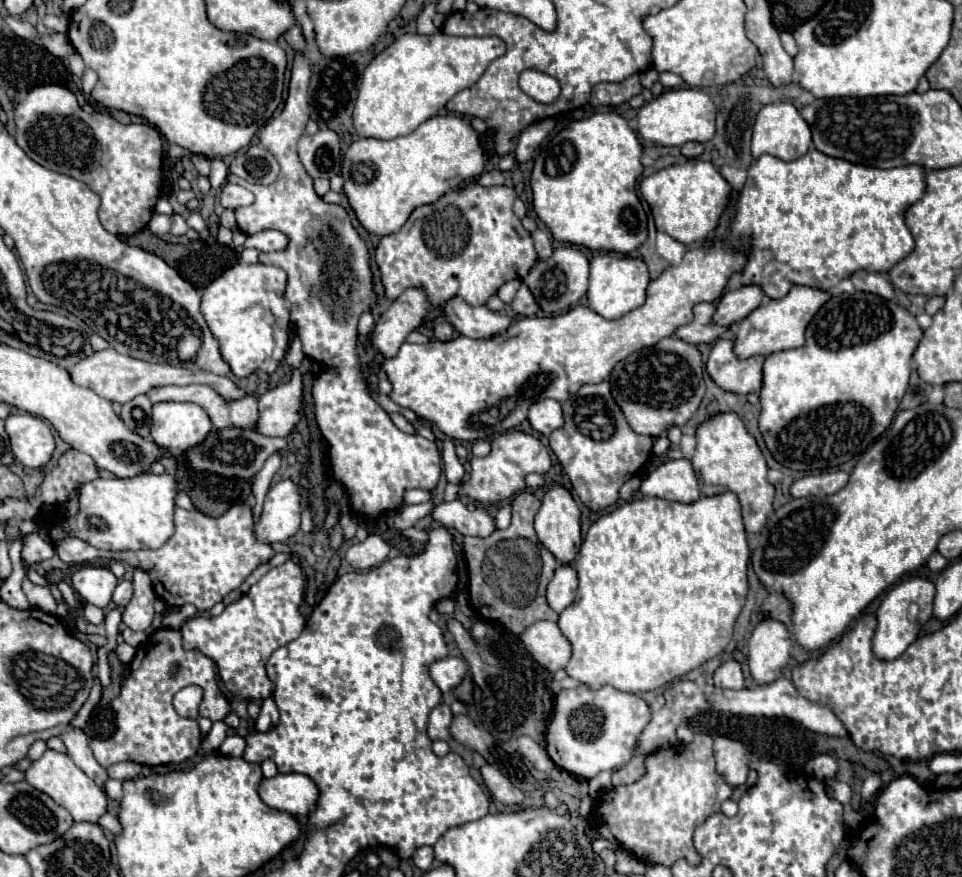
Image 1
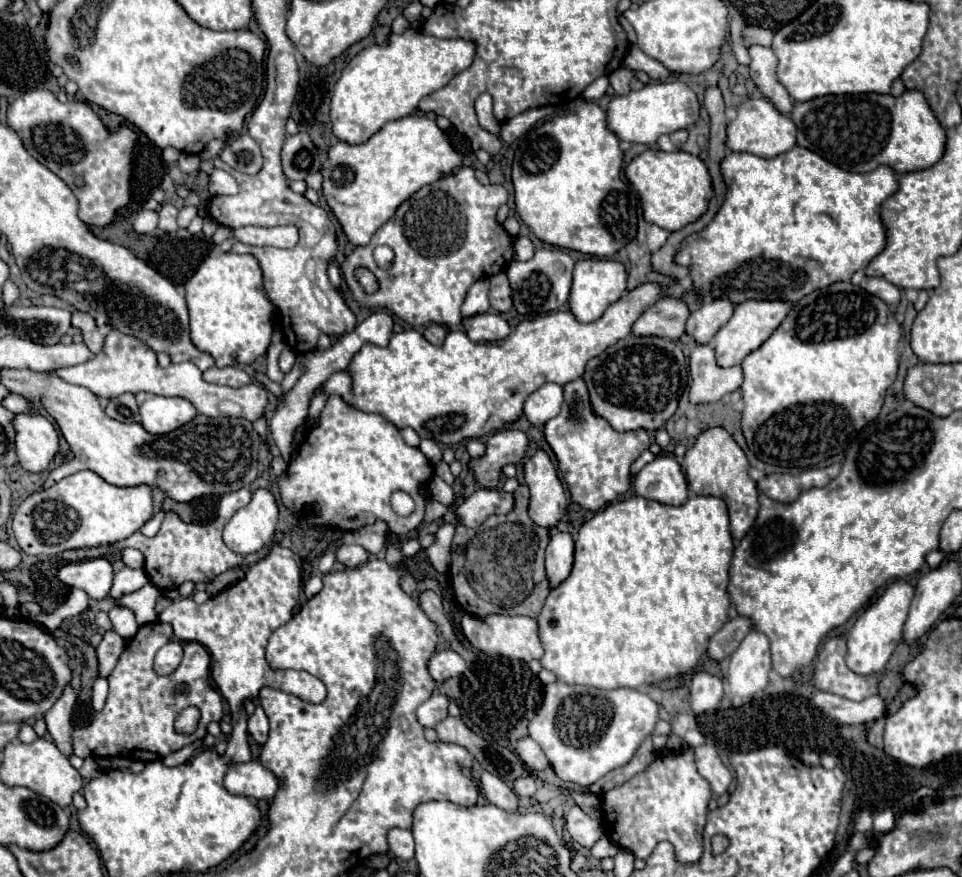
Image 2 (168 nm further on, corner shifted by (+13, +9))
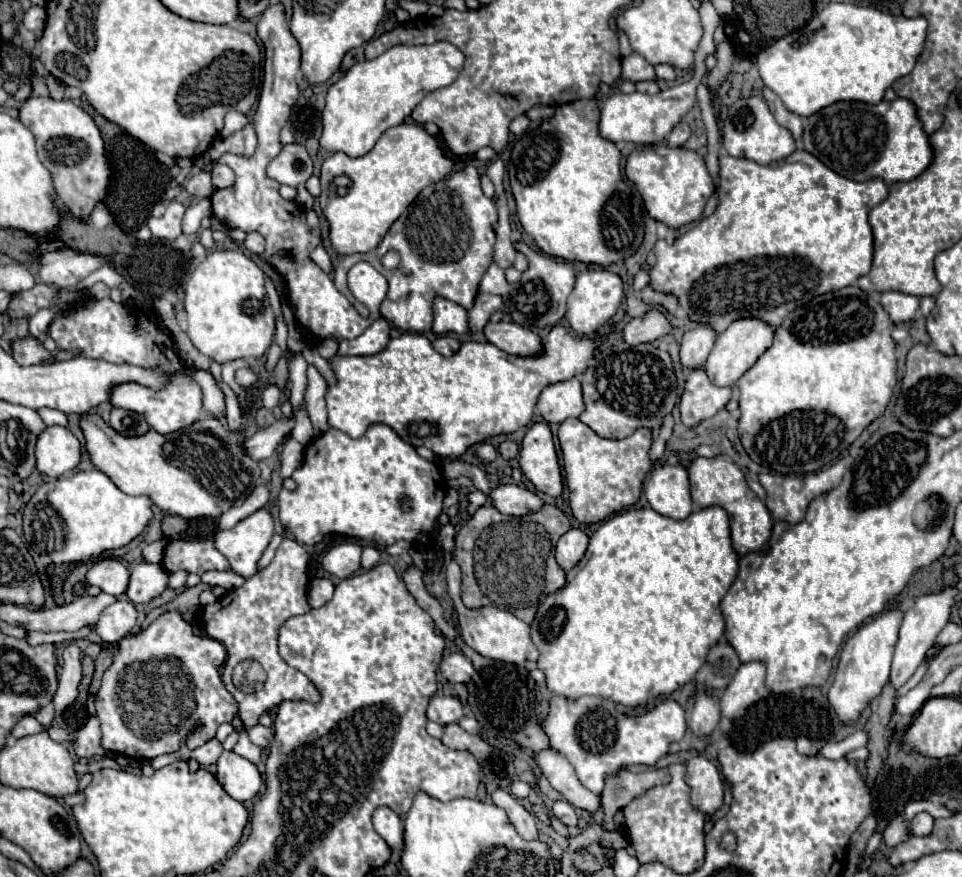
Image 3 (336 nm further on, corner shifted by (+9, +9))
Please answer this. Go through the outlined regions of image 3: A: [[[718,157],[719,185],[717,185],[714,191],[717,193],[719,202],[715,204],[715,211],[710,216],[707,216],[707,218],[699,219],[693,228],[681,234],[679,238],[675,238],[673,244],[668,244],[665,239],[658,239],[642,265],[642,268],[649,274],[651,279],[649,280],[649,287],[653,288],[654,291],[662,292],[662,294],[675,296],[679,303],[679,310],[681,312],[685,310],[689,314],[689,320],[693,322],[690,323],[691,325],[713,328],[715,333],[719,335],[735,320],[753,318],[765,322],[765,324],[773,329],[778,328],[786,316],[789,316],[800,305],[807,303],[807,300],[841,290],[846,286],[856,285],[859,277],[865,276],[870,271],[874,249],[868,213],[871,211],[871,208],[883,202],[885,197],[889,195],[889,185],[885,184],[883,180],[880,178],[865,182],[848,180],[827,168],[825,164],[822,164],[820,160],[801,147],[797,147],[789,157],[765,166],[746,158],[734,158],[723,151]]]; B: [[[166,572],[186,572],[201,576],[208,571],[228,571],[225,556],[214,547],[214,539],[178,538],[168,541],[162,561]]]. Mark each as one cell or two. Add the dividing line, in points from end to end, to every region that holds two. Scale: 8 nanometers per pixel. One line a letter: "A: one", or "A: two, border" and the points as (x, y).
A: one
B: one

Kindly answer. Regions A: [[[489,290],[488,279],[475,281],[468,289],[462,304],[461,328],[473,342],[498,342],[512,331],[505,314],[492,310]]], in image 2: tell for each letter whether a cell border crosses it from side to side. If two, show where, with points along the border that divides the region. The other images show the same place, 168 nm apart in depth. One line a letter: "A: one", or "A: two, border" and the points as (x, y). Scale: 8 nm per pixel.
A: two, border (491, 310), (474, 312), (471, 315), (462, 317)

